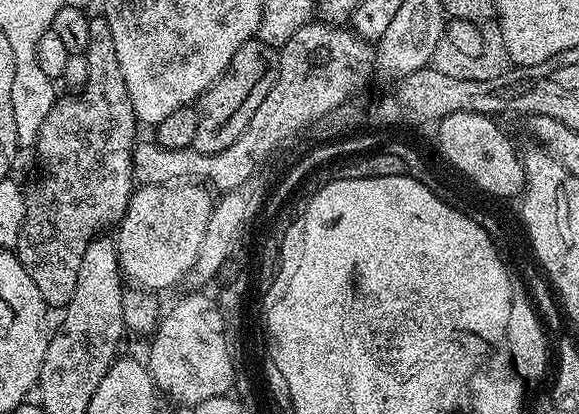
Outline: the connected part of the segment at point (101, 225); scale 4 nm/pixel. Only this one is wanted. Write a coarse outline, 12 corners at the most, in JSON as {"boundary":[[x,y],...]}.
{"boundary":[[112,29],[52,105],[16,254],[65,308],[80,257],[121,223],[140,130]]}

